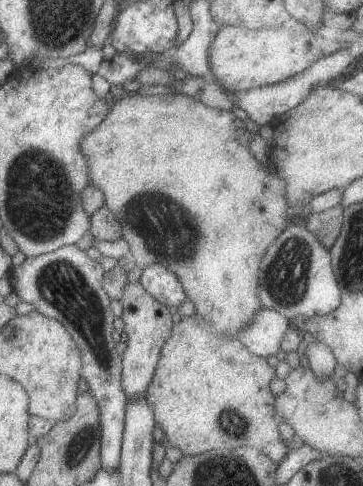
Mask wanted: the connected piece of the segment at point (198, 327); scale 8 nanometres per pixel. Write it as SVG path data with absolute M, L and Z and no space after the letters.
M195 314L192 317L182 317L174 324L171 336L161 349L155 374L145 394L165 438L184 455L221 450L225 444L225 449L255 447L279 464L289 449L279 432L279 422L275 420L276 398L270 389L275 377L276 370L267 363L265 357L253 354L239 340L219 338L213 334L211 325L201 315Z

